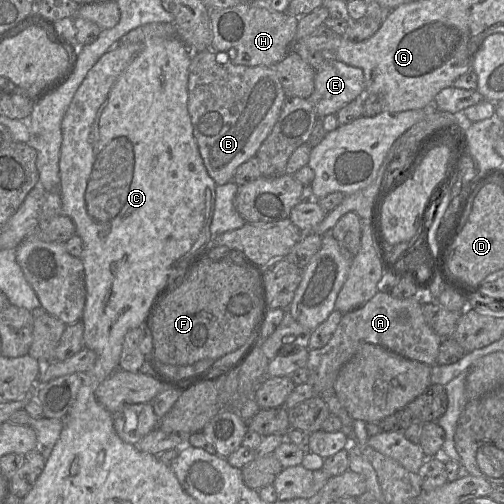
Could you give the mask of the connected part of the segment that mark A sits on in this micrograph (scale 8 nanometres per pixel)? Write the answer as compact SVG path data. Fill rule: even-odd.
M378 291L363 306L344 313L328 343L318 349L311 349L306 368L309 371L308 383L313 387L315 396L321 397L328 405L330 414L337 416L343 424L343 431L352 438L354 419L340 403L334 391L334 384L341 368L357 353L364 344L380 345L394 353L411 360L436 364L442 338L426 323L421 294L418 297L395 298L390 293Z

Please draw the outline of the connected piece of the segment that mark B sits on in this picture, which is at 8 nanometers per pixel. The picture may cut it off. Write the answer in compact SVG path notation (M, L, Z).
M193 52L188 77L188 112L199 153L217 185L231 182L236 169L256 156L287 98L274 67L236 65L226 53Z

